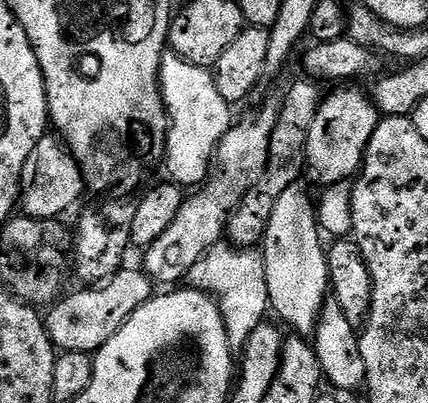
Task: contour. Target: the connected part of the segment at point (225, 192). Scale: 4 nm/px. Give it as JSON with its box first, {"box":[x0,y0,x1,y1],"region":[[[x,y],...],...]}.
{"box":[142,106,279,285],"region":[[[279,106],[264,107],[261,109],[260,115],[248,115],[241,123],[240,120],[233,122],[232,128],[224,134],[222,141],[216,147],[214,162],[206,182],[193,194],[197,194],[193,199],[192,196],[185,198],[182,209],[178,209],[178,217],[174,217],[174,221],[170,221],[170,229],[166,229],[166,233],[162,233],[162,237],[158,237],[158,241],[154,241],[143,252],[142,270],[151,277],[153,284],[172,283],[168,285],[176,285],[179,284],[176,283],[179,279],[181,281],[187,280],[189,269],[215,243],[221,242],[228,225],[228,218],[232,216],[232,212],[244,200],[249,189],[264,176],[264,170],[268,164],[268,154],[270,153],[270,137],[274,133],[276,118],[279,113]]]}

